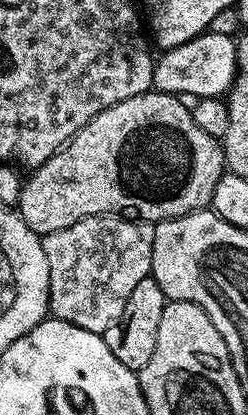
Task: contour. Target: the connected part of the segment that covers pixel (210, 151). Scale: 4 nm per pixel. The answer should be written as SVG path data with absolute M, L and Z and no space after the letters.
M150 89L139 93L139 97L127 97L127 101L119 101L91 117L91 121L71 136L60 151L56 151L42 167L36 168L30 174L33 176L29 183L27 179L22 186L19 214L21 220L42 237L67 229L76 219L84 219L87 215L124 212L126 216L156 225L163 219L208 208L215 185L225 170L222 144L211 137L211 133L203 133L203 129L195 125L192 110L184 107L178 96Z

